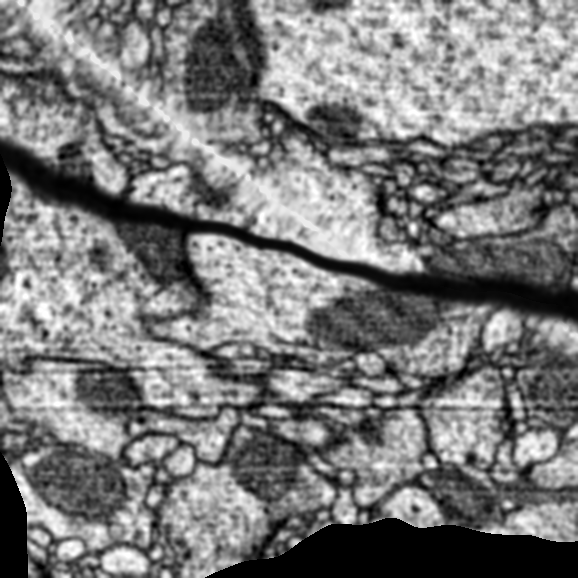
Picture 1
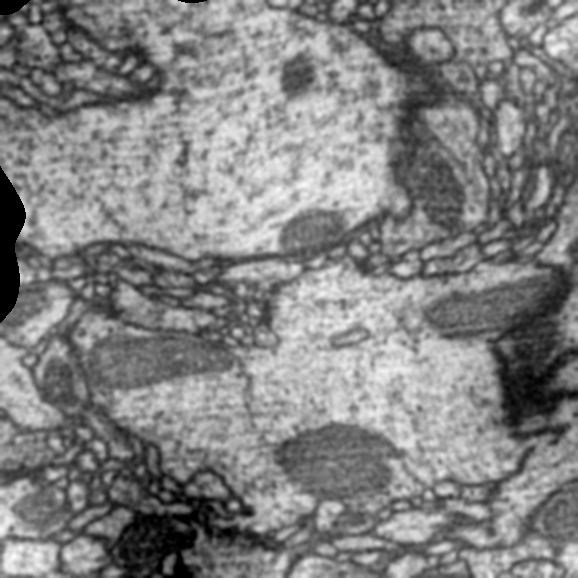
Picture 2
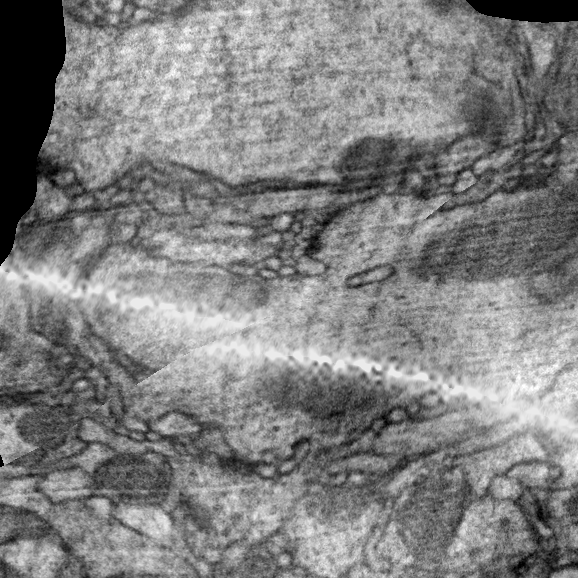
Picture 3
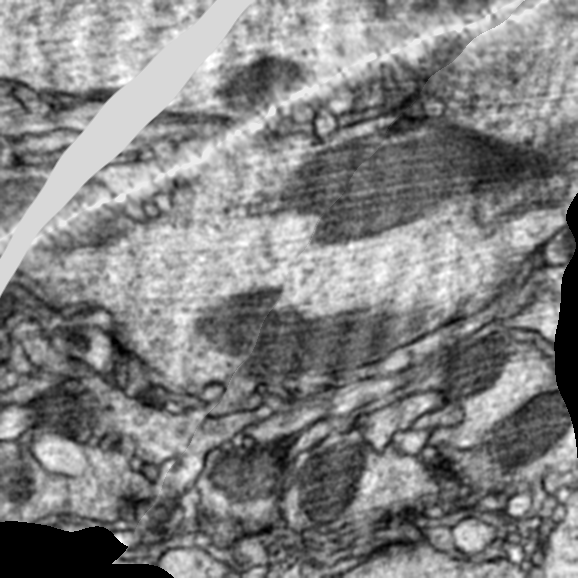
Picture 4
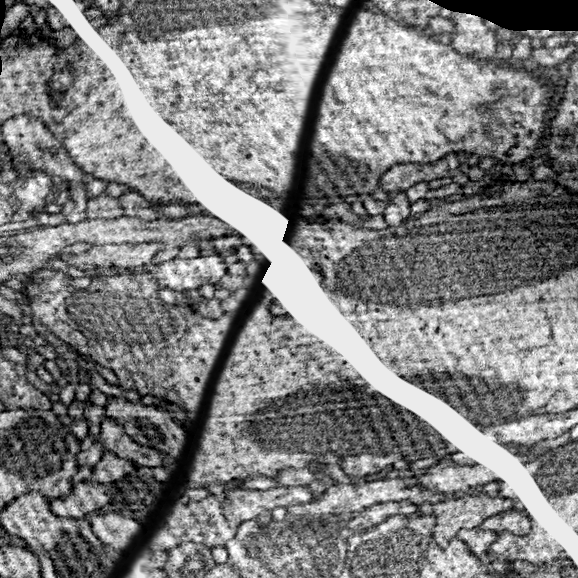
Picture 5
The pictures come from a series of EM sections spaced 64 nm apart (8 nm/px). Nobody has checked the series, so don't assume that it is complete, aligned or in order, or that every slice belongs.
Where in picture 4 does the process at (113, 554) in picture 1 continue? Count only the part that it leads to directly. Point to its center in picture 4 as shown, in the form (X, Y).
(470, 537)

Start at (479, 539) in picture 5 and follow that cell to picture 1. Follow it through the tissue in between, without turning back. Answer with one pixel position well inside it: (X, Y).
(180, 463)

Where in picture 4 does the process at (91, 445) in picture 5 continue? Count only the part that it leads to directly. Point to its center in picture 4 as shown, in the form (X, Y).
(7, 378)

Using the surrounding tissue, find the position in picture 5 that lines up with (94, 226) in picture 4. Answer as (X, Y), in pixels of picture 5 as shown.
(164, 322)

